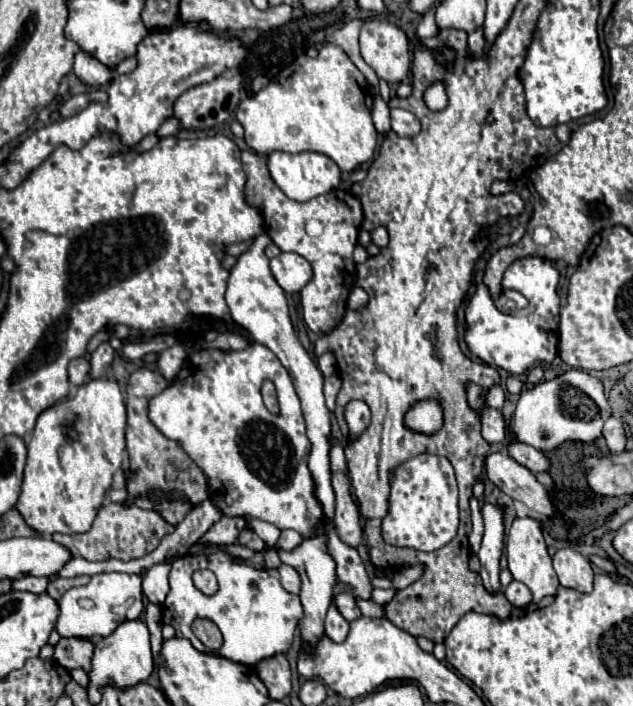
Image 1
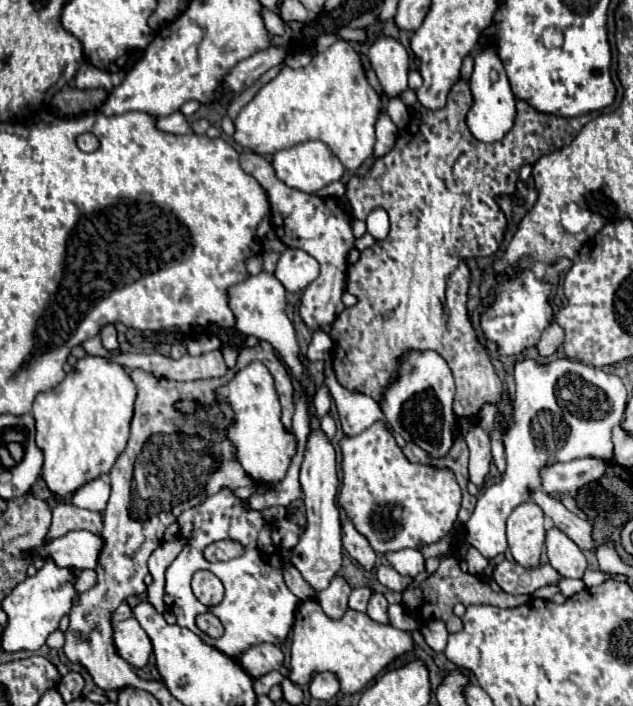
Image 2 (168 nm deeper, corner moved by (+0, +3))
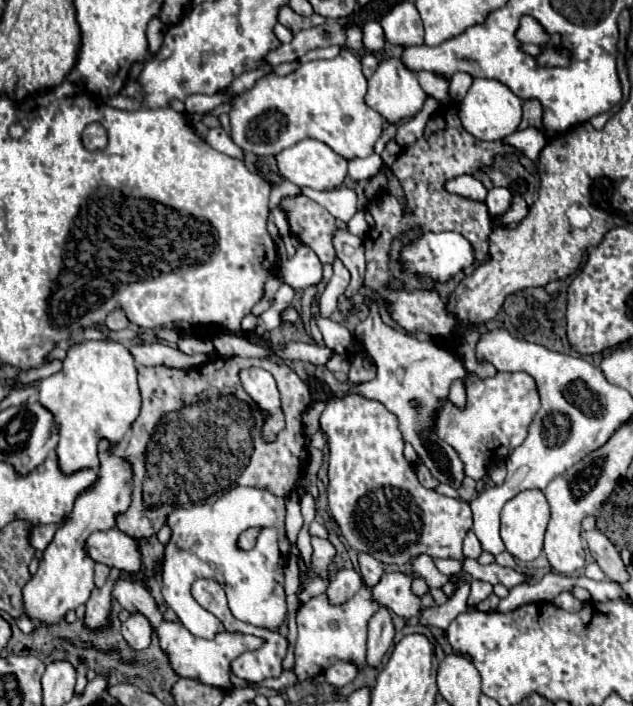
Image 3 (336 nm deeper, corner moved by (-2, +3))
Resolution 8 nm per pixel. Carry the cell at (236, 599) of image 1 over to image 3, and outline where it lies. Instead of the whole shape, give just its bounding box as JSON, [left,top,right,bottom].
[161,486,291,640]

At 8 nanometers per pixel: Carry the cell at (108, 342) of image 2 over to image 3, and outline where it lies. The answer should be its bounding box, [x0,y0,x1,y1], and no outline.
[105,310,131,330]

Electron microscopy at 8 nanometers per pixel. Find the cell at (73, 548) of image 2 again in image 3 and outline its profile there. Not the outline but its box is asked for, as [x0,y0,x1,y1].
[87,528,141,574]

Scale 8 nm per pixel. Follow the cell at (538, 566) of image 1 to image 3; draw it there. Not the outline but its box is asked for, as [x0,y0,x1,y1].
[501,490,549,562]

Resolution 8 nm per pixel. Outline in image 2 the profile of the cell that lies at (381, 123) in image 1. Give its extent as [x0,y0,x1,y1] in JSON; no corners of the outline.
[375,110,397,158]

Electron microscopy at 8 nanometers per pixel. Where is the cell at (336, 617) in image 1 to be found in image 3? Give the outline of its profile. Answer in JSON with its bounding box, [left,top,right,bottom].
[327,568,363,604]

